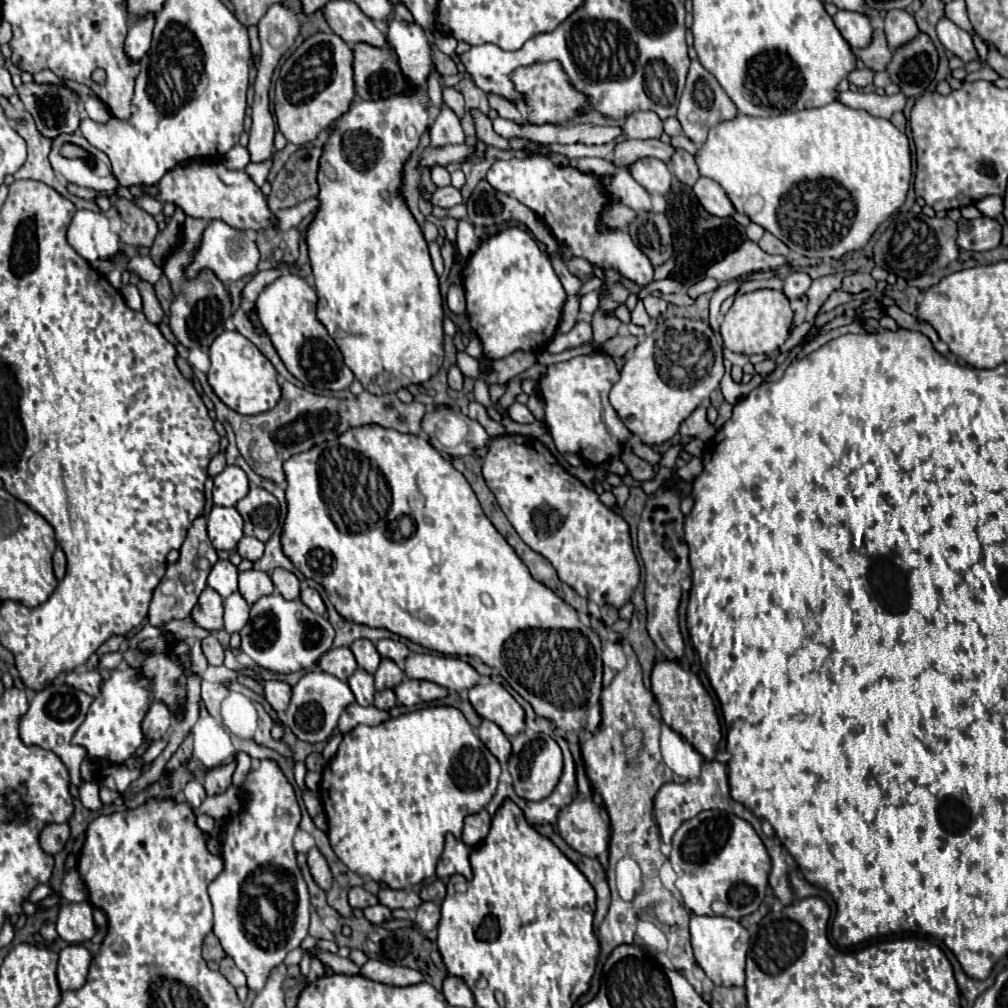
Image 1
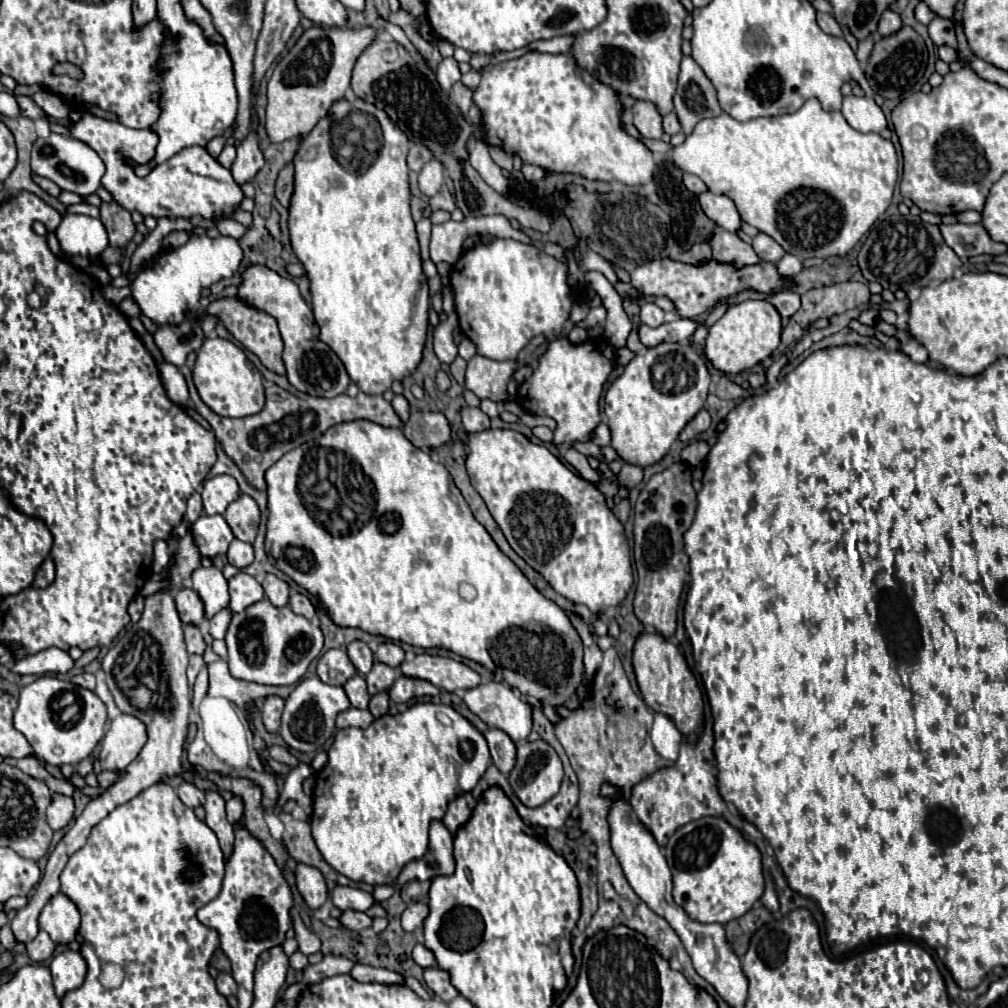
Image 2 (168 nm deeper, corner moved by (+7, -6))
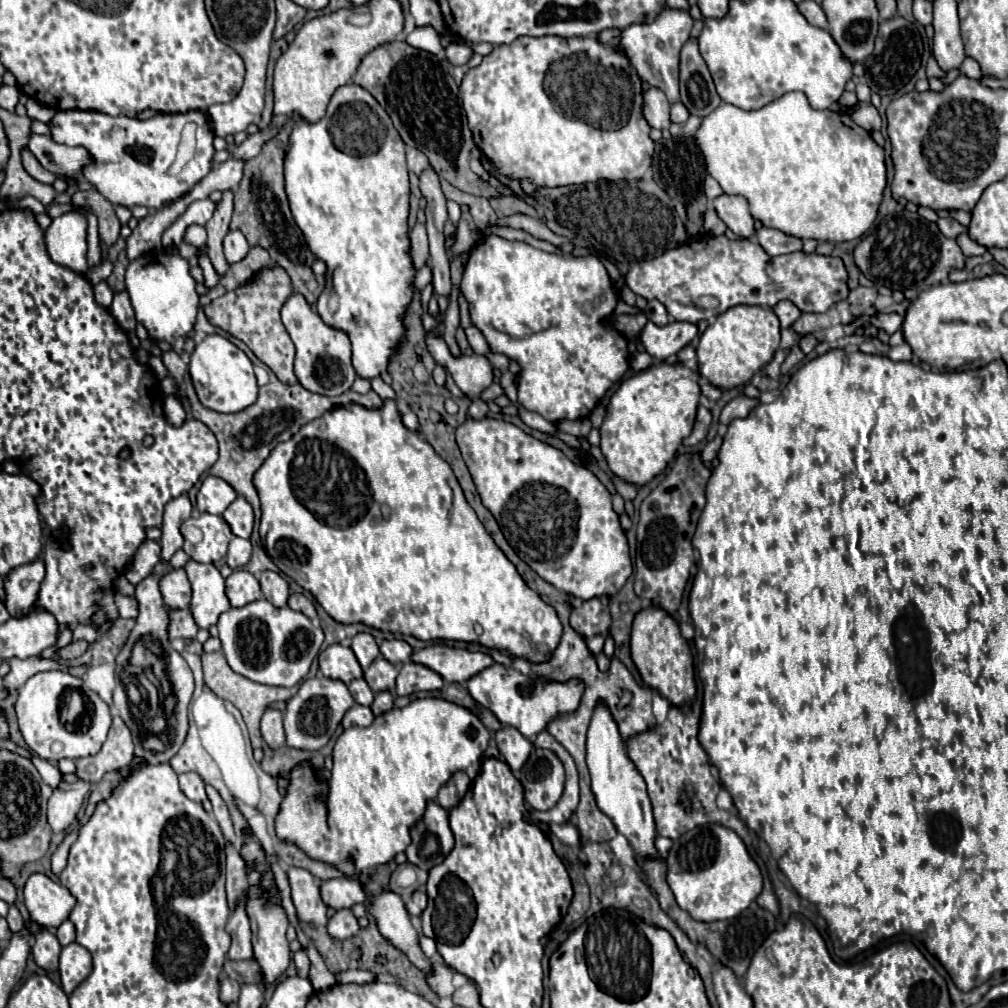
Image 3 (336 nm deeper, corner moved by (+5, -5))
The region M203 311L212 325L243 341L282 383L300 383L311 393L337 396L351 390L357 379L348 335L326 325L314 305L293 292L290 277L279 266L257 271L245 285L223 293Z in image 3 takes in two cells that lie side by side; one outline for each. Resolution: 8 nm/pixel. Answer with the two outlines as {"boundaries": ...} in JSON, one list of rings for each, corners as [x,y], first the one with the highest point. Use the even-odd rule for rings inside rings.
{"boundaries":[[[[262,269],[235,291],[223,293],[203,308],[208,321],[226,333],[243,341],[259,361],[272,369],[279,381],[287,385],[298,383],[293,370],[295,348],[281,321],[281,307],[293,292],[290,277],[284,269]]],[[[292,292],[281,307],[281,321],[295,348],[293,370],[304,389],[318,395],[337,396],[351,390],[356,372],[352,367],[352,346],[344,331],[336,330],[322,321],[314,305],[302,293]]]]}

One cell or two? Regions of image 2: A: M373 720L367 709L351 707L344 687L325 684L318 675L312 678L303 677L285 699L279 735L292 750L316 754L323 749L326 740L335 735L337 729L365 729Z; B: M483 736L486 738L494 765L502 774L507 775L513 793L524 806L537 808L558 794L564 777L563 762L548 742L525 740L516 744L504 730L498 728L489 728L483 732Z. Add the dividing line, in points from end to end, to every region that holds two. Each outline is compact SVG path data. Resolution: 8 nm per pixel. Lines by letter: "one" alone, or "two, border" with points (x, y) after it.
A: two, border (350, 707), (344, 709), (336, 717), (334, 723), (336, 729)
B: two, border (517, 744), (514, 765), (506, 774)

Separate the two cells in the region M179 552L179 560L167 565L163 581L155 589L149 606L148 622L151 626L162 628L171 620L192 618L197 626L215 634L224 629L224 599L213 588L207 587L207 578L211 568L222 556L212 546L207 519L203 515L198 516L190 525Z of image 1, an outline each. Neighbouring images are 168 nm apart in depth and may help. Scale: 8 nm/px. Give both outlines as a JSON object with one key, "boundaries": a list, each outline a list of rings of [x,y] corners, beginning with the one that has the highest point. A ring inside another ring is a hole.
{"boundaries":[[[[203,515],[198,516],[190,525],[179,552],[179,560],[167,565],[163,581],[157,586],[151,599],[148,613],[148,622],[151,626],[162,628],[166,622],[171,620],[192,618],[193,609],[197,606],[199,596],[207,587],[207,578],[211,573],[211,568],[222,557],[212,546],[207,531],[207,519]]],[[[206,587],[199,596],[197,606],[193,609],[192,619],[197,626],[215,634],[224,629],[224,599]]]]}

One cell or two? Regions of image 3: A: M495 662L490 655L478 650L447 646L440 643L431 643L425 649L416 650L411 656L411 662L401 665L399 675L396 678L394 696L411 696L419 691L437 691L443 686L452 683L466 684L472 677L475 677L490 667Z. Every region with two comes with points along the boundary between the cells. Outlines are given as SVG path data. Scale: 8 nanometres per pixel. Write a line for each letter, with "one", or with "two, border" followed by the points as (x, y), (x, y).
A: two, border (411, 662), (413, 661), (430, 668), (445, 683)

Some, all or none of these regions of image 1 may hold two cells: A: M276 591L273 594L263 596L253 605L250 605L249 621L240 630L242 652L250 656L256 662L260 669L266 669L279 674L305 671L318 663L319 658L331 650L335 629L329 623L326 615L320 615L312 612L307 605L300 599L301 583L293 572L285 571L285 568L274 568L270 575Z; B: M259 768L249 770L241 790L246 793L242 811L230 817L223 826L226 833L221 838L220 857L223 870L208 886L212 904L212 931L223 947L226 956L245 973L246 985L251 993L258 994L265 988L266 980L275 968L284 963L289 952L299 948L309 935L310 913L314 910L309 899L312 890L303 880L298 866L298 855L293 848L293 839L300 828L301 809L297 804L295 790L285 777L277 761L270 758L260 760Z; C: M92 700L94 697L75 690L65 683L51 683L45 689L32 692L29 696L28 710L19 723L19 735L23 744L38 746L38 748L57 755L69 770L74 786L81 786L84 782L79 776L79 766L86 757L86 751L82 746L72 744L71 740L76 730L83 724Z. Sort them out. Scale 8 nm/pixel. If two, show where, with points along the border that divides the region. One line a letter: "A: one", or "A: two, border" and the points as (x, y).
A: two, border (275, 591), (278, 591), (286, 599), (299, 599)
B: one
C: one

